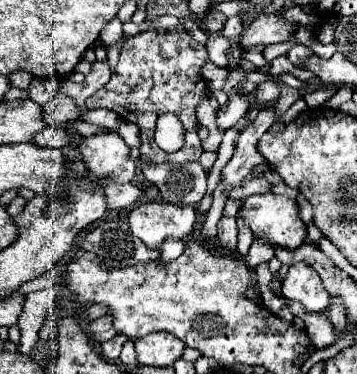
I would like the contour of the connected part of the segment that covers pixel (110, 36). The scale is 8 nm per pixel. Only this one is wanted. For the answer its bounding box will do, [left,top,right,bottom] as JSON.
[99,17,123,45]

